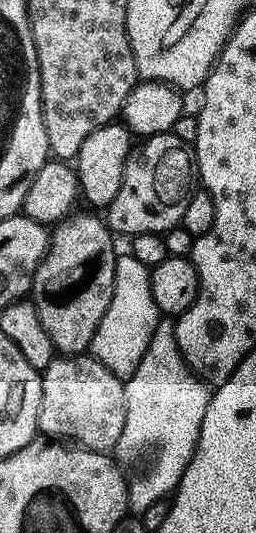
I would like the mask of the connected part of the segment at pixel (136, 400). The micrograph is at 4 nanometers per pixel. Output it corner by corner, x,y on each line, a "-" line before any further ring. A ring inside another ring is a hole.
161,317
148,349
141,357
136,372
127,379
124,431
116,447
121,460
146,458
143,478
129,483
127,505
141,514
156,501
167,499
178,484
195,454
204,414
210,403
207,383
191,373
175,340
173,319

